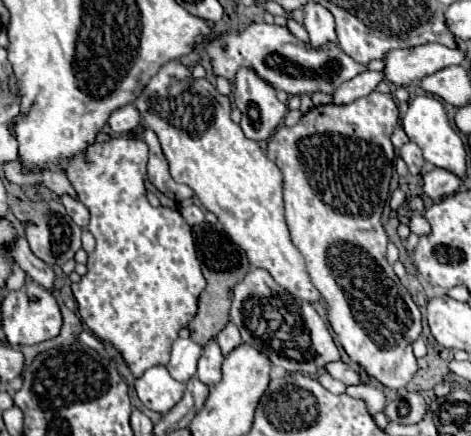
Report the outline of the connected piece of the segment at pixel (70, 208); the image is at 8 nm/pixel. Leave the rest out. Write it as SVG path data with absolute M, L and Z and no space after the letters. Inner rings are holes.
M61 196L61 204L65 206L67 214L71 216L71 220L81 226L81 228L87 228L87 220L89 220L89 212L85 208L85 204L81 204L79 200L73 200L71 196Z

